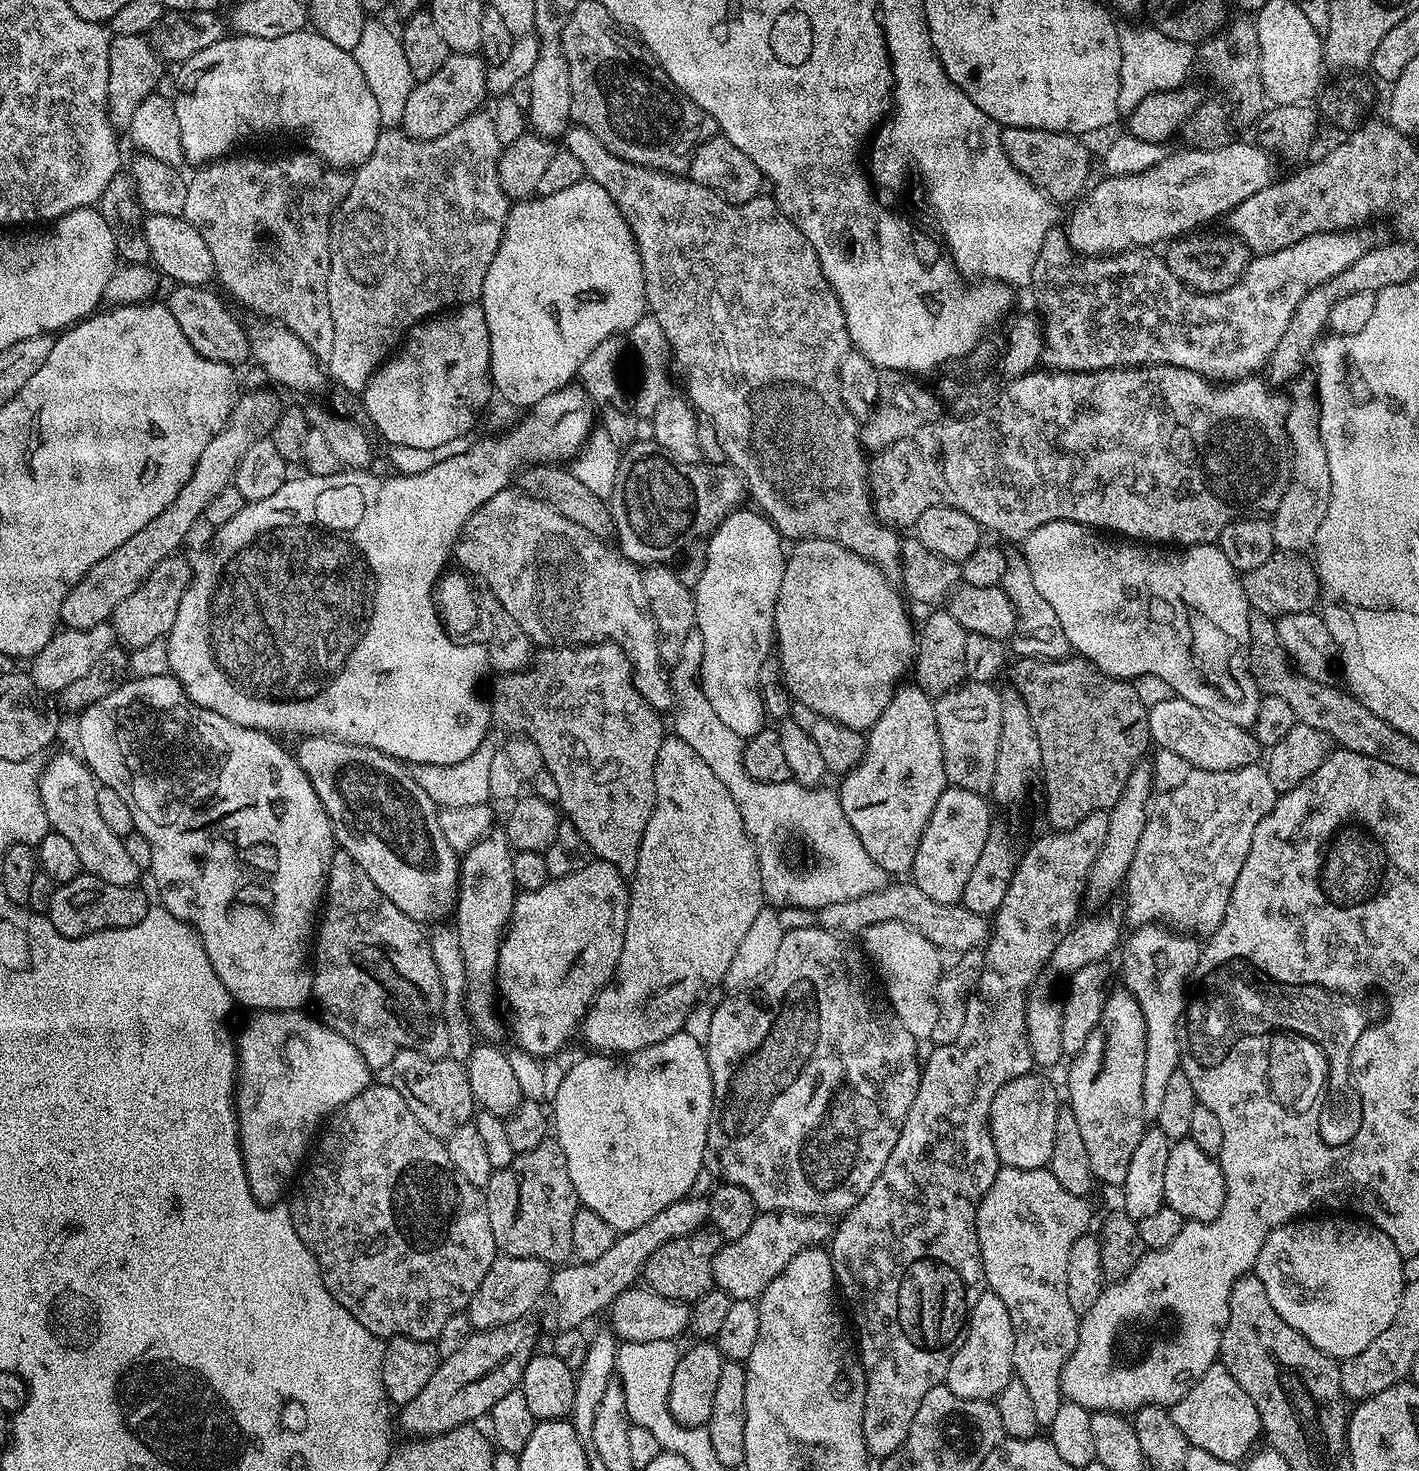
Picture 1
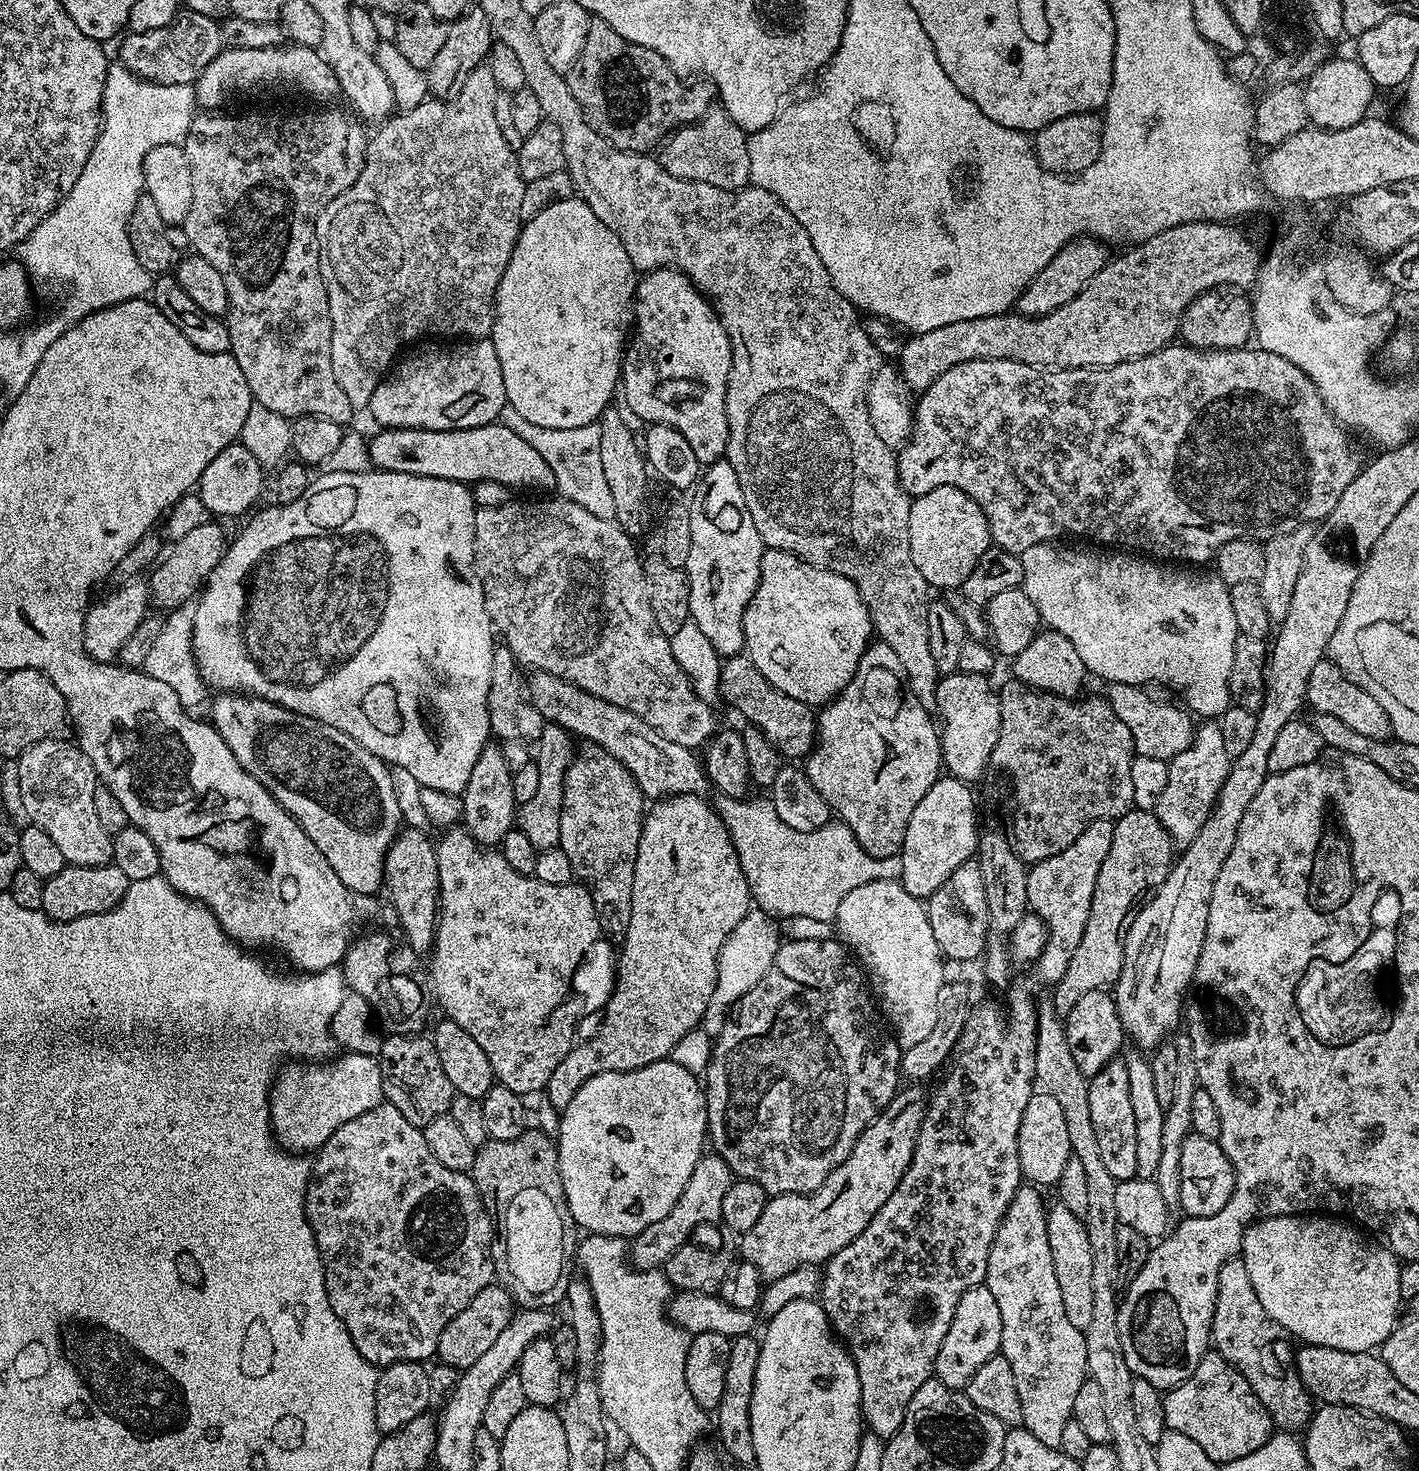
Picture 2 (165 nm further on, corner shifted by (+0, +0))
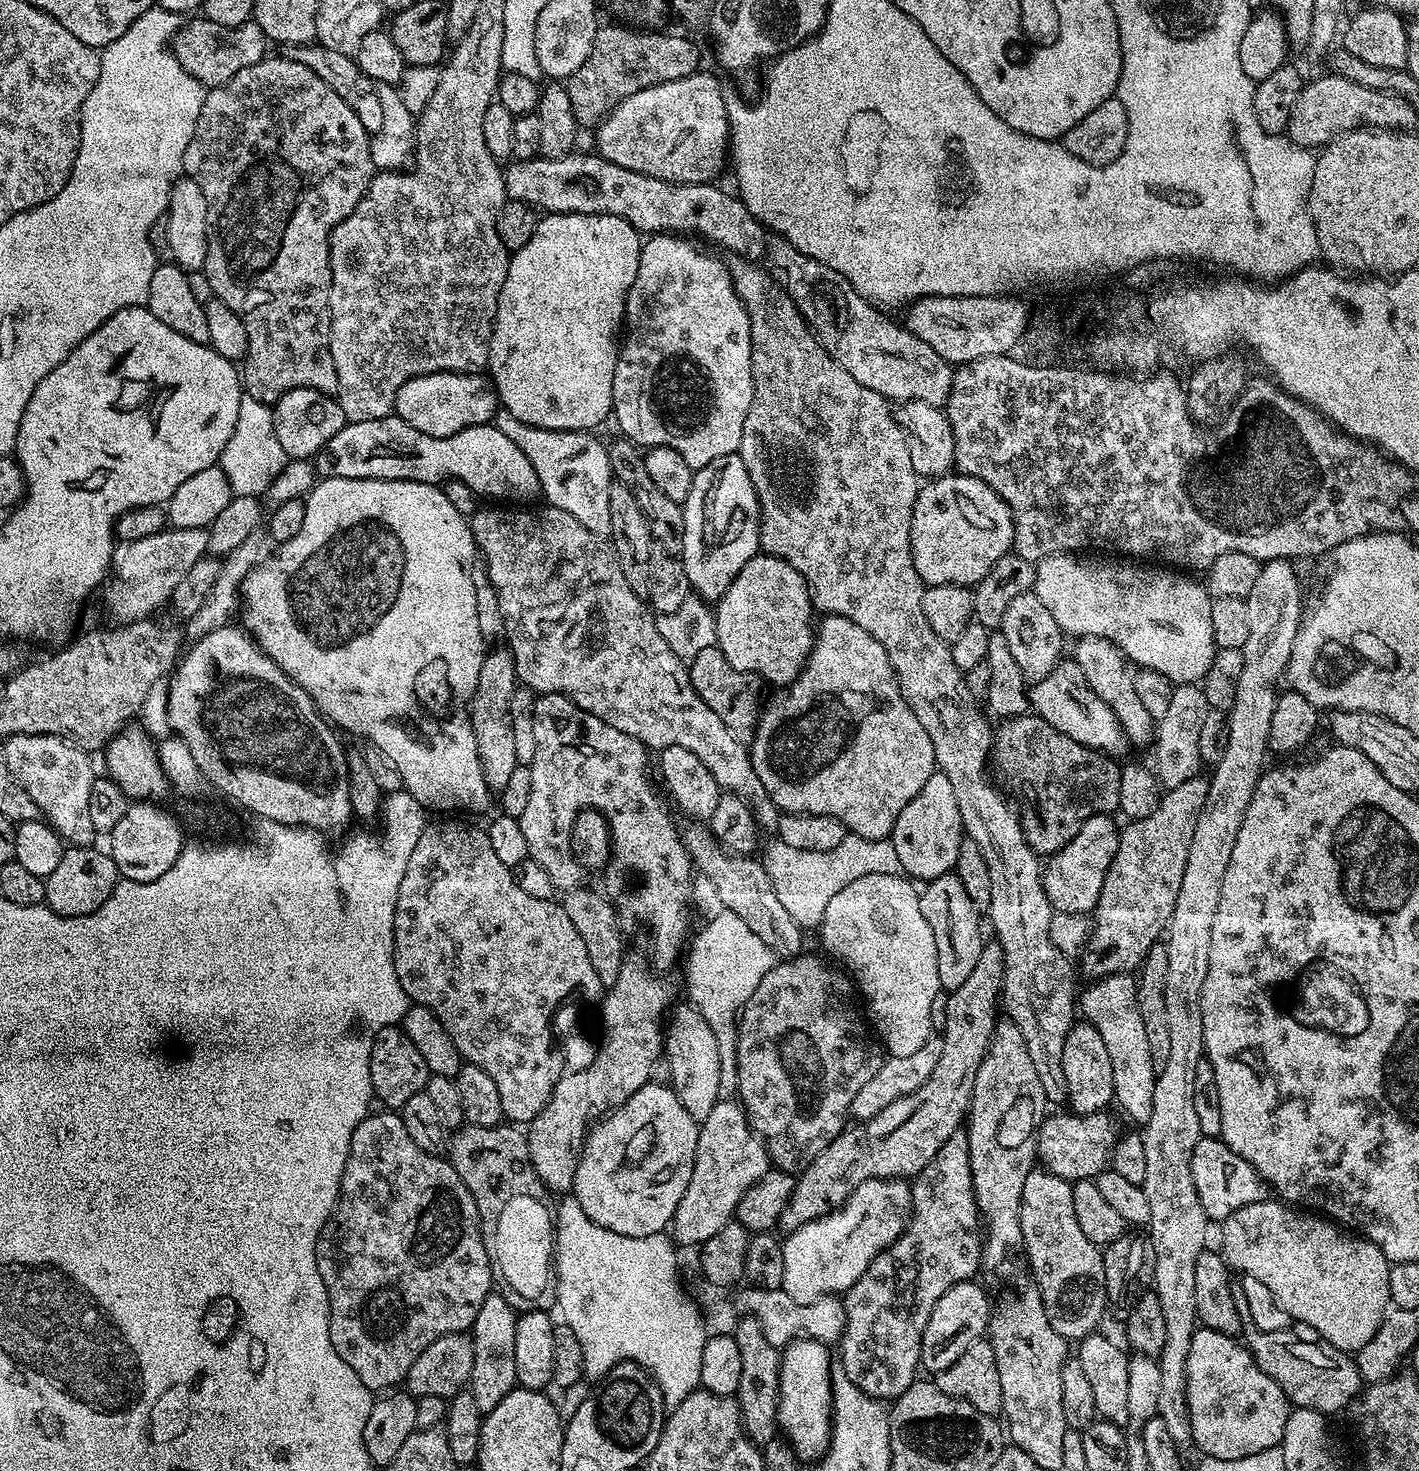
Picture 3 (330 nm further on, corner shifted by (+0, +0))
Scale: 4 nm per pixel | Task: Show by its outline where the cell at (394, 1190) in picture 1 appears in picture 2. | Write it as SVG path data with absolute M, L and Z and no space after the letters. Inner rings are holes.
M382 1102L374 1106L374 1110L366 1110L366 1114L358 1118L350 1118L350 1122L338 1126L338 1130L330 1134L330 1138L326 1138L326 1142L314 1156L312 1177L308 1179L308 1189L304 1199L304 1213L310 1222L320 1251L330 1306L346 1326L354 1346L358 1348L358 1354L362 1354L366 1362L376 1365L377 1369L383 1370L389 1364L397 1364L403 1360L431 1361L437 1355L439 1339L447 1324L474 1301L474 1296L480 1290L493 1283L494 1225L492 1217L488 1215L488 1210L484 1206L480 1191L476 1189L476 1184L469 1173L446 1170L446 1166L442 1166L442 1162L438 1162L438 1158L430 1154L430 1146L426 1146L423 1131L417 1125L411 1124L402 1115L402 1110L398 1110L398 1106L393 1104Z

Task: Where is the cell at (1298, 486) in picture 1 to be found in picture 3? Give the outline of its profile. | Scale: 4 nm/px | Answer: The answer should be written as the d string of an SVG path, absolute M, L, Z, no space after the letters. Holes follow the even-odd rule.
M1270 560L1261 567L1254 590L1247 596L1250 610L1250 638L1246 638L1242 649L1242 675L1238 677L1236 704L1227 713L1228 742L1226 754L1211 769L1208 780L1208 801L1204 804L1190 842L1190 854L1186 870L1182 874L1182 886L1178 890L1178 902L1174 902L1174 914L1166 929L1166 958L1170 961L1166 969L1166 1019L1170 1025L1170 1058L1166 1067L1156 1074L1154 1086L1154 1110L1142 1125L1142 1135L1146 1146L1146 1178L1142 1185L1146 1199L1150 1201L1150 1222L1146 1225L1147 1235L1154 1246L1154 1295L1160 1300L1162 1318L1166 1322L1166 1342L1159 1354L1162 1370L1162 1390L1158 1397L1158 1414L1170 1430L1170 1438L1178 1446L1187 1445L1192 1439L1192 1426L1188 1417L1186 1400L1186 1358L1190 1354L1190 1342L1196 1333L1198 1321L1194 1306L1194 1266L1198 1266L1198 1254L1206 1251L1210 1221L1198 1202L1198 1190L1194 1190L1194 1174L1190 1174L1190 1158L1194 1146L1202 1139L1198 1117L1194 1110L1194 1078L1198 1062L1205 1059L1204 1027L1202 1026L1202 982L1206 982L1206 970L1210 970L1210 934L1214 930L1214 914L1218 914L1218 898L1222 898L1222 878L1226 878L1226 866L1230 866L1230 854L1234 854L1234 842L1238 842L1238 830L1242 830L1242 818L1246 818L1246 806L1260 781L1265 767L1264 755L1269 755L1268 735L1270 718L1274 718L1274 706L1282 677L1287 673L1290 654L1294 650L1294 638L1305 615L1304 600L1300 597L1300 580L1296 577L1292 560Z

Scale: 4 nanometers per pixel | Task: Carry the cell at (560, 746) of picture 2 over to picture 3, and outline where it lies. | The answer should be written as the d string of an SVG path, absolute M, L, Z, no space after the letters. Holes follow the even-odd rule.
M540 694L535 697L533 724L537 745L530 767L530 799L526 810L522 810L518 818L522 835L526 838L528 859L538 862L538 866L550 874L550 882L554 882L556 889L579 889L582 865L572 851L572 827L580 812L603 812L612 829L612 855L606 872L609 872L608 880L612 883L611 895L614 897L616 914L625 929L635 924L652 924L651 963L657 969L674 967L676 959L679 956L681 959L690 936L688 902L692 898L694 867L683 845L681 829L672 821L659 794L652 789L652 780L648 777L649 749L638 738L622 734L622 730L614 730L614 726L606 726L602 718L594 718L594 714L582 710L562 694Z

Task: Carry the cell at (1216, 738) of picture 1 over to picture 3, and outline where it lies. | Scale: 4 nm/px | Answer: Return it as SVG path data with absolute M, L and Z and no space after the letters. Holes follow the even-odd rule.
M1081 636L1075 641L1075 644L1076 664L1082 666L1082 674L1090 686L1090 690L1094 690L1094 694L1098 694L1098 698L1102 698L1102 702L1106 702L1106 706L1110 706L1110 710L1114 710L1114 718L1118 718L1129 745L1151 745L1154 740L1154 721L1150 710L1146 710L1143 695L1134 683L1134 676L1128 673L1130 661L1124 655L1123 650L1109 640L1093 636Z

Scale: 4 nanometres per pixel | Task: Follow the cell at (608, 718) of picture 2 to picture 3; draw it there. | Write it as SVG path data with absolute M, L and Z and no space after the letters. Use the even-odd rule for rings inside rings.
M702 824L694 828L683 827L681 836L691 857L695 871L700 873L712 884L720 906L730 910L746 923L753 934L759 936L762 942L781 959L793 959L802 951L803 929L793 916L787 913L786 906L779 901L774 891L773 882L763 866L763 863L748 854L732 854L721 847L711 829Z

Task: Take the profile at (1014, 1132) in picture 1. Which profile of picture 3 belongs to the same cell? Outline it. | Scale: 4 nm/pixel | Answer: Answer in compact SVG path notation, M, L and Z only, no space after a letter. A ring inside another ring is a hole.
M1107 1111L1095 1112L1089 1116L1064 1112L1057 1116L1045 1115L1044 1121L1040 1123L1040 1131L1036 1134L1039 1163L1043 1171L1069 1182L1091 1180L1109 1167L1112 1150L1118 1143L1116 1124L1108 1117Z

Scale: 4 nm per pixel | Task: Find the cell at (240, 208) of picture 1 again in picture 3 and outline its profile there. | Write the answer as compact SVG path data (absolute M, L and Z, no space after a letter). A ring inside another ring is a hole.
M269 55L259 60L254 66L246 66L246 70L238 70L230 82L219 84L216 88L208 88L204 93L202 110L198 114L198 122L194 126L194 134L190 138L190 146L186 146L183 175L198 184L206 198L208 207L208 249L206 262L202 271L209 279L210 290L217 297L223 298L226 306L230 306L239 316L244 318L248 335L248 355L242 361L244 367L244 389L247 395L258 398L258 402L272 406L284 392L295 388L318 390L327 396L339 393L338 370L334 370L334 358L330 354L330 334L332 319L328 305L328 291L332 285L330 270L330 238L332 231L340 225L358 206L358 202L366 194L372 177L378 169L370 154L370 132L364 129L360 116L351 108L349 101L343 96L334 94L314 70L302 66L302 62L294 62L287 55Z

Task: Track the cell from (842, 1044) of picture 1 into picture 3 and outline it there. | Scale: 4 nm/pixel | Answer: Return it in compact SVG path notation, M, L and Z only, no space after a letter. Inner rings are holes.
M806 955L773 965L740 1009L736 1026L739 1103L748 1115L753 1132L768 1149L769 1161L779 1171L793 1174L803 1172L804 1167L844 1131L844 1119L849 1119L854 1096L874 1078L882 1063L881 1045L874 1039L865 1017L861 1013L860 1017L848 1005L852 992L854 996L853 981L827 959Z

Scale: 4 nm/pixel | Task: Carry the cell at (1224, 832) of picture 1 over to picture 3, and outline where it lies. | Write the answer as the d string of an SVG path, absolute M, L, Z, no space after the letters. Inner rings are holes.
M1181 684L1173 687L1170 706L1154 728L1154 749L1156 748L1154 771L1157 780L1165 789L1176 788L1201 771L1198 734L1202 734L1202 722L1209 711L1203 687L1196 684Z

